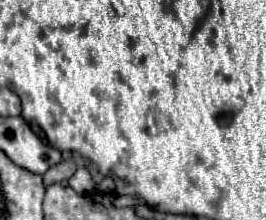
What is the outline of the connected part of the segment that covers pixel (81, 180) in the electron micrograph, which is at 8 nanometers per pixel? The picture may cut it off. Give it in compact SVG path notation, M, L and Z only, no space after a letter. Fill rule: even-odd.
M78 168L76 174L68 182L78 194L94 194L96 192L96 182L94 182L92 174L88 172L88 168Z

